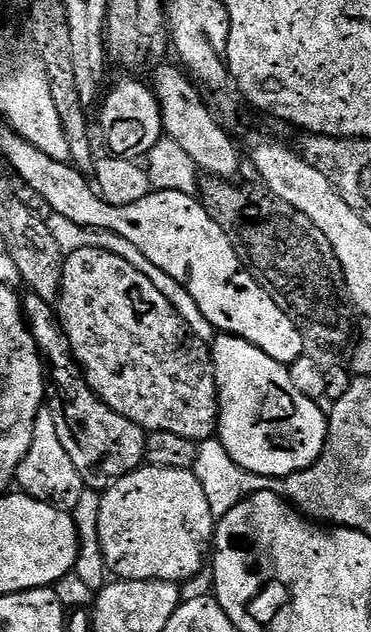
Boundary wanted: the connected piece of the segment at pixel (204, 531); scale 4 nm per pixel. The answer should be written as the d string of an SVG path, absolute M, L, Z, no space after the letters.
M145 465L137 471L120 477L116 482L110 484L105 491L101 492L99 513L99 543L102 546L103 559L106 562L107 572L113 573L118 579L131 579L132 581L168 581L182 585L186 579L195 577L202 570L203 564L207 562L208 552L212 547L216 518L209 507L208 498L205 497L204 488L194 475L193 470L181 471L180 469L156 469Z

